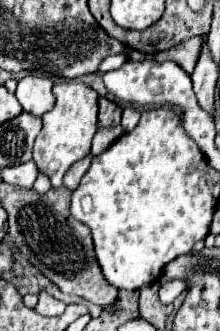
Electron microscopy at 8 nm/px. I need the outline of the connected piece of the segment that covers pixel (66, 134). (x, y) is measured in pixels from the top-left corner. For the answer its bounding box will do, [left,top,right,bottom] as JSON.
[34,83,98,187]

